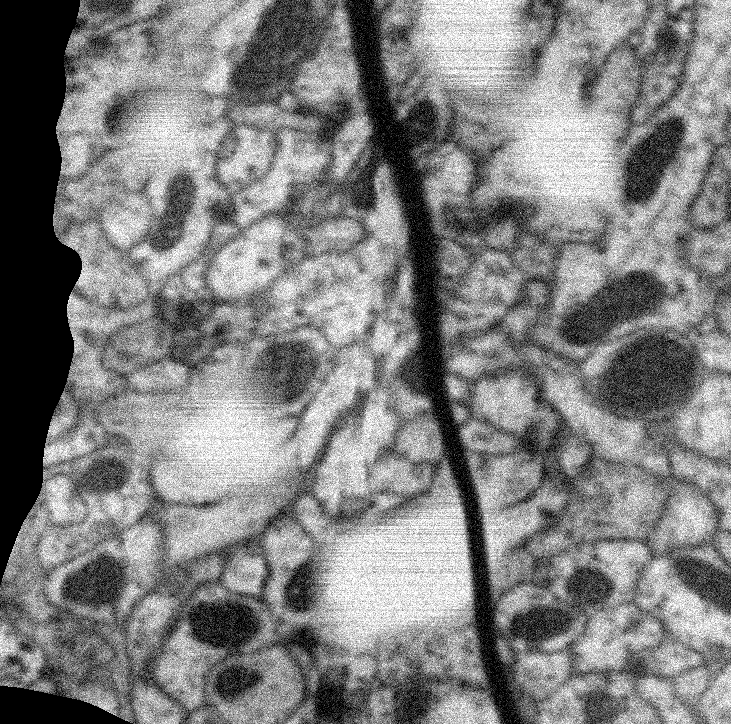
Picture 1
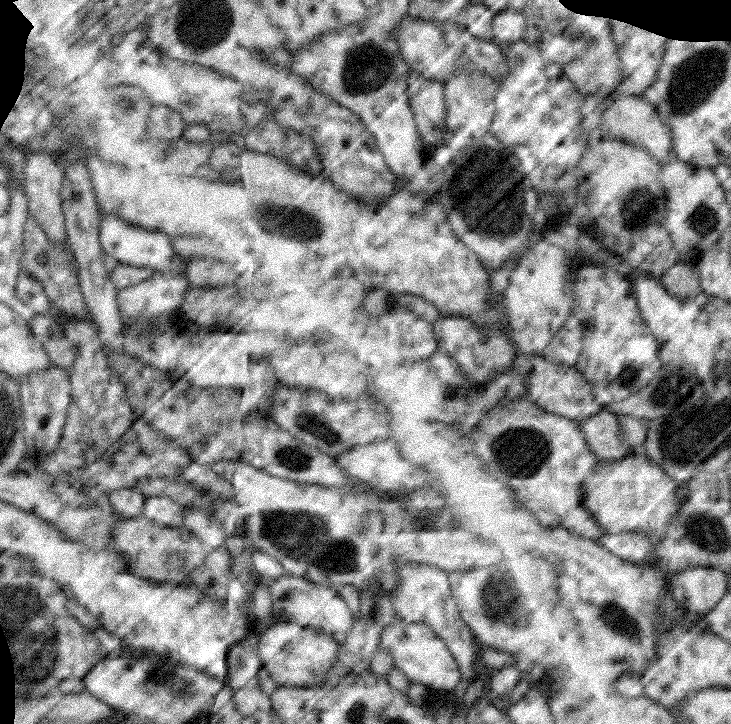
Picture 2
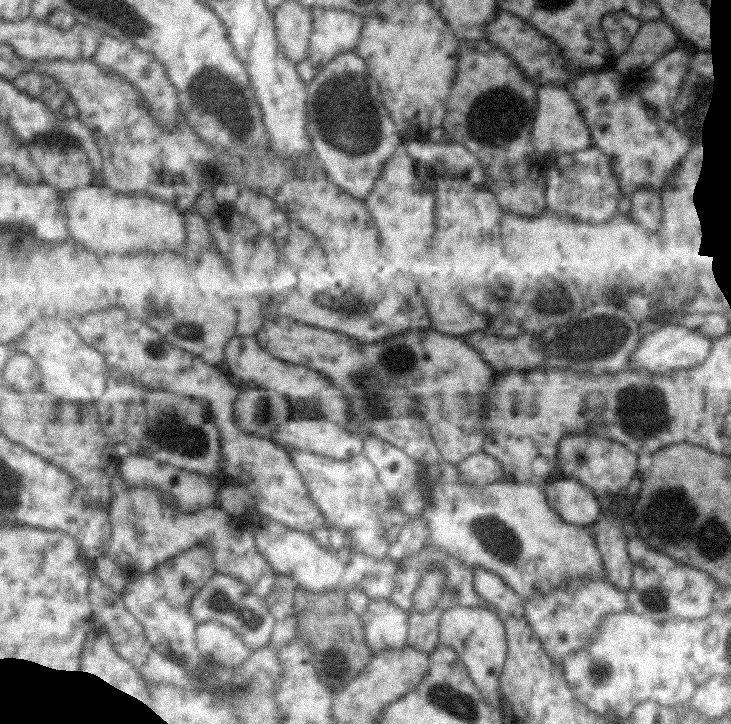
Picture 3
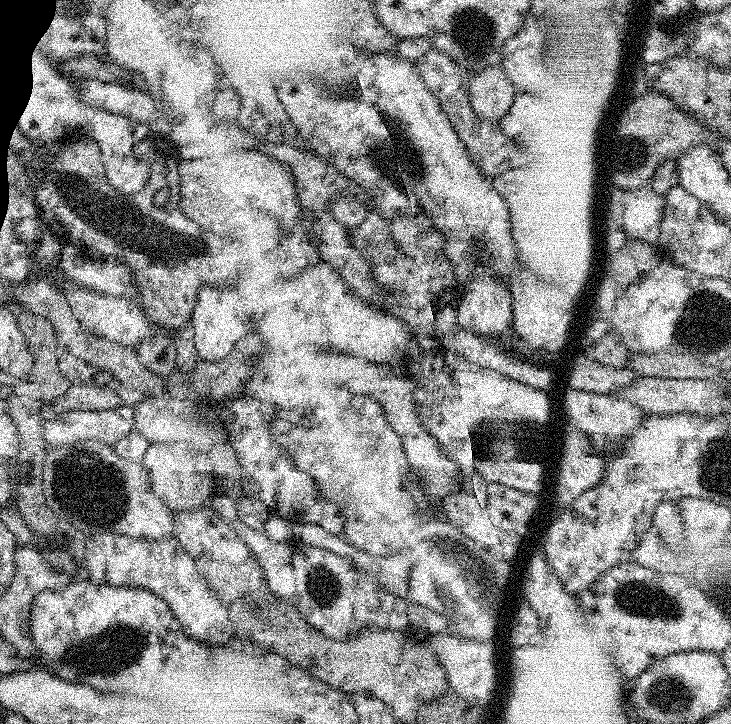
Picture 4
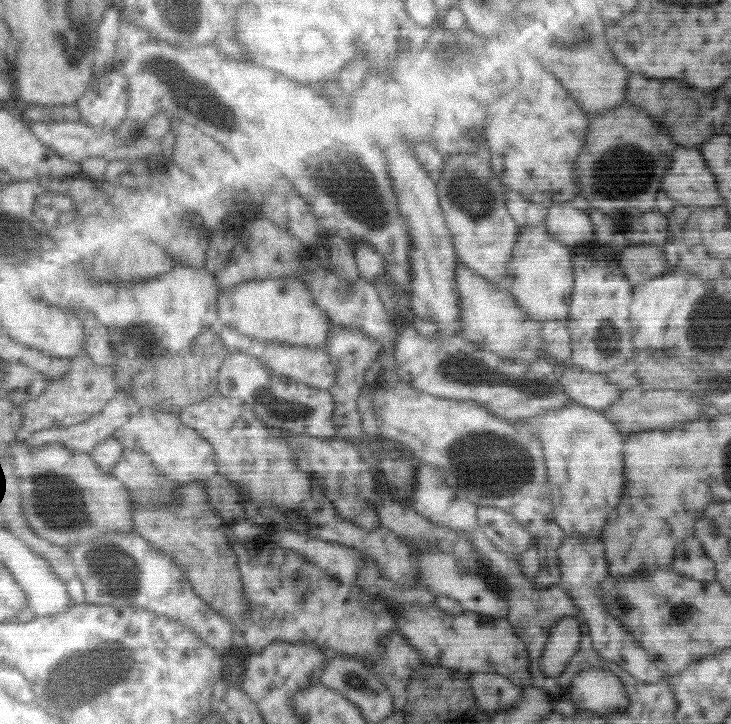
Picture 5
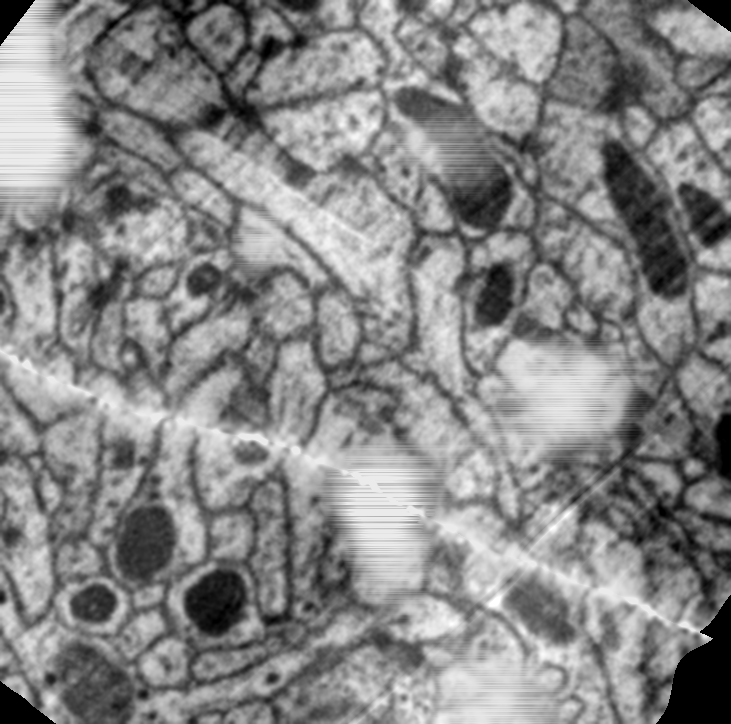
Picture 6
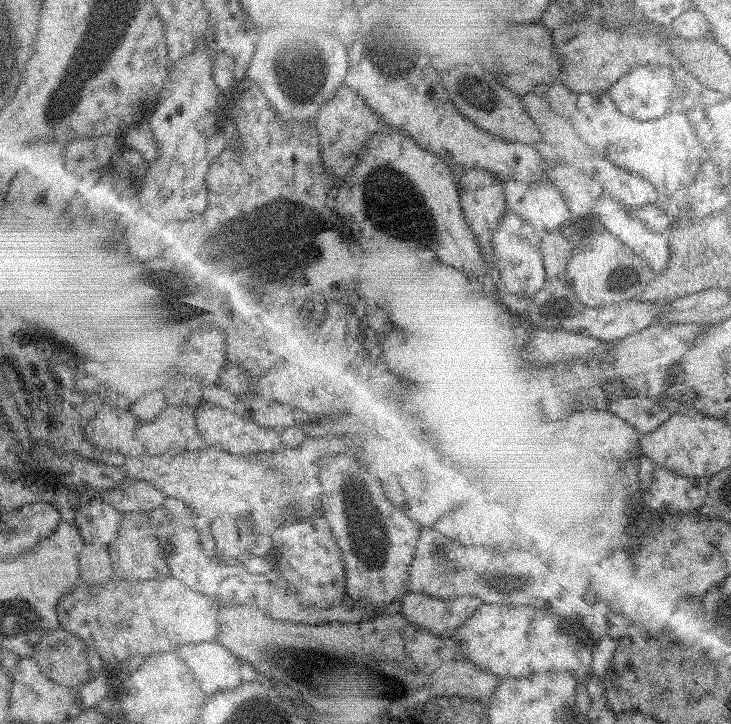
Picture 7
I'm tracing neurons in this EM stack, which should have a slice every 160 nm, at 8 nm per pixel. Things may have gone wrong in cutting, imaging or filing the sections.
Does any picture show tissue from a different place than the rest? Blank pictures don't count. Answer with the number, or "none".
none

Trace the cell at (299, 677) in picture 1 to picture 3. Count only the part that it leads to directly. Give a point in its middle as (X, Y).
(690, 506)

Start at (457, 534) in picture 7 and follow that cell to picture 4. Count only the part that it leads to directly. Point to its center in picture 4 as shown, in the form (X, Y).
(465, 511)

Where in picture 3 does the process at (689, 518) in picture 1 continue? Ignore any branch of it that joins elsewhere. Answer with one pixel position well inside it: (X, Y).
(538, 58)

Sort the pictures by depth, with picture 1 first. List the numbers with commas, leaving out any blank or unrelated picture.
1, 2, 3, 5, 4, 6, 7

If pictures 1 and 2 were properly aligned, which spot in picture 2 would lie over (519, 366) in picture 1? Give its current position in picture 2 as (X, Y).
(489, 303)

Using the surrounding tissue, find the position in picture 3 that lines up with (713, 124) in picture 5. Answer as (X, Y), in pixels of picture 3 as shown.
(593, 71)

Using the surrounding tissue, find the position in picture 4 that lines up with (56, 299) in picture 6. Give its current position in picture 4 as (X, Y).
(707, 215)

